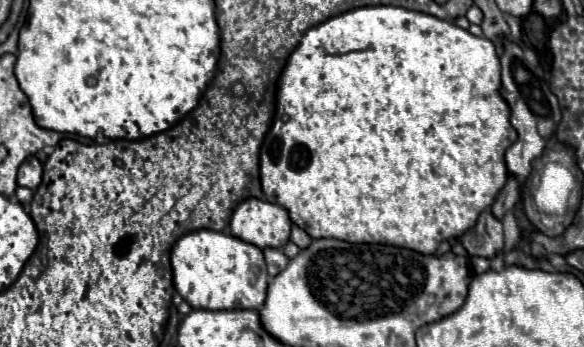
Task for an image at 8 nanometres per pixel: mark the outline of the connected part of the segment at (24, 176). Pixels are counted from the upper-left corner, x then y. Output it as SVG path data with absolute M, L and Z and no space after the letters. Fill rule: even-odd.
M30 156L18 168L18 186L36 190L42 182L42 162L36 156Z

